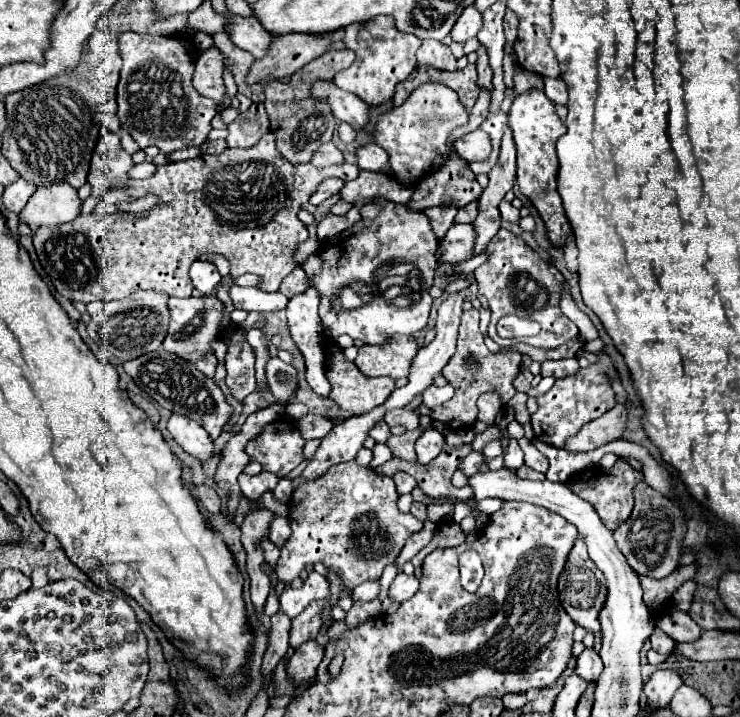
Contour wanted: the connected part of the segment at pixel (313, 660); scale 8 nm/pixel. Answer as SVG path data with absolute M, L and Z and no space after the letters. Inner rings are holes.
M313 639L295 649L293 657L289 659L289 675L293 677L297 687L301 687L307 679L315 677L321 659L323 659L323 647L317 645L317 641Z

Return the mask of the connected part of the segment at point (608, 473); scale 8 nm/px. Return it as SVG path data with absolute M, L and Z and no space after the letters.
M617 459L617 463L611 469L601 469L599 465L589 467L581 473L577 473L575 477L571 477L565 485L579 497L583 497L587 503L591 503L595 507L595 511L599 513L603 525L611 531L615 531L623 521L629 519L631 509L633 509L633 487L637 481L641 481L641 473L635 471L629 463L625 463L623 459Z

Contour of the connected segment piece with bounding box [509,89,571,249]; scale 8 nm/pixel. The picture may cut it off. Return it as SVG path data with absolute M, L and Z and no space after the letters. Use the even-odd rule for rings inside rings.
M529 89L521 93L511 111L509 111L509 127L513 131L513 139L517 145L517 183L519 191L529 197L533 207L539 211L541 219L545 221L547 237L557 247L563 249L567 243L567 235L571 231L569 221L565 217L561 197L557 193L557 155L555 143L567 131L561 119L553 111L553 101L539 89Z

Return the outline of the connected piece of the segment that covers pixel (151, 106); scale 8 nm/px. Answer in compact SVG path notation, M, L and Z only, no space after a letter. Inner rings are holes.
M121 33L119 37L119 55L123 59L121 81L117 85L117 117L121 127L129 131L129 135L139 143L141 149L155 145L163 153L173 153L183 147L203 145L211 131L211 119L215 117L217 103L213 99L205 99L191 85L191 75L195 69L193 61L193 43L183 37L163 37L163 35L137 35L137 33Z

